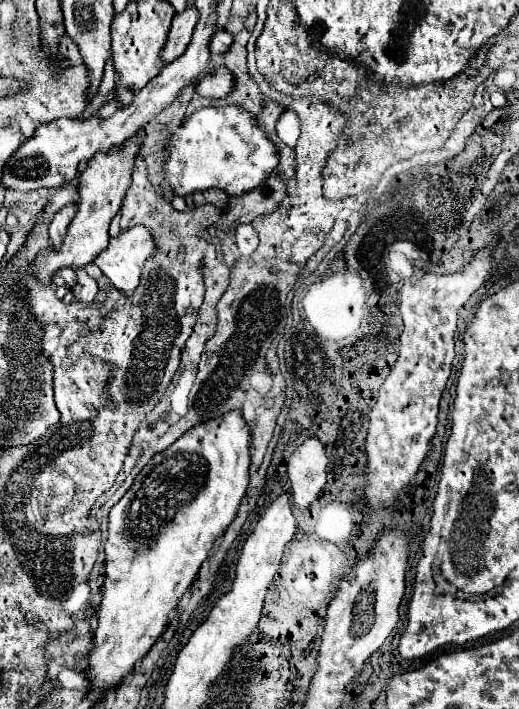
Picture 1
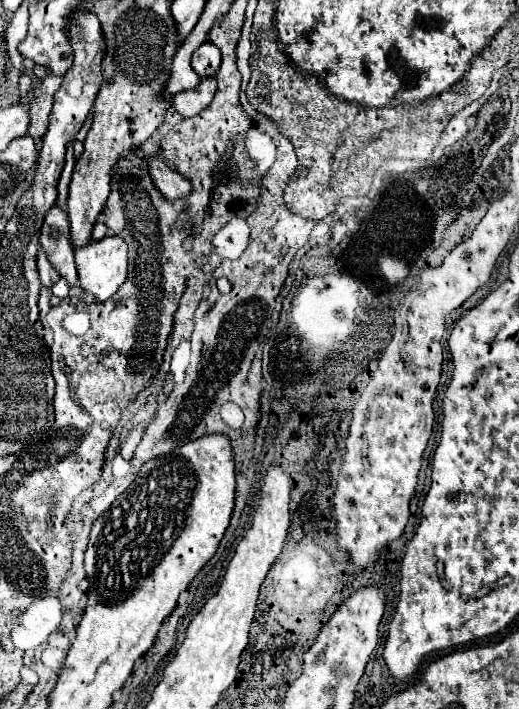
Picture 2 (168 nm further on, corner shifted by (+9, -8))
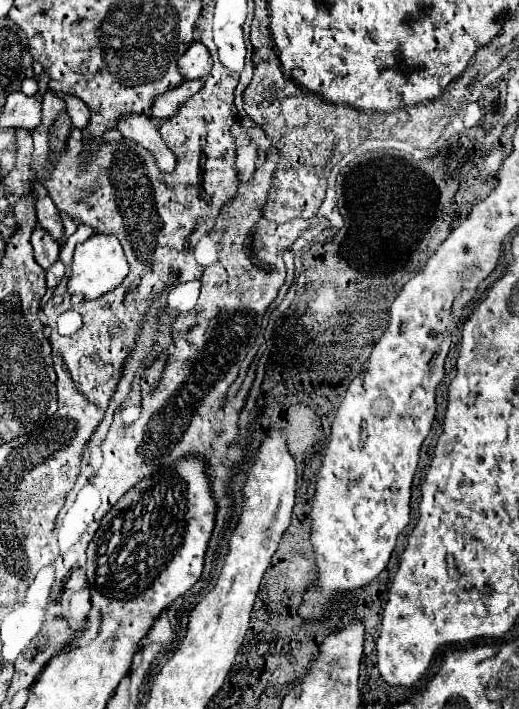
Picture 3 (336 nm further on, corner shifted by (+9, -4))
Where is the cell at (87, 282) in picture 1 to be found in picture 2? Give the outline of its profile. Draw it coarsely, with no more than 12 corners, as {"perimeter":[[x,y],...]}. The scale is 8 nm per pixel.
{"perimeter":[[52,206],[40,246],[72,288],[78,284],[68,246],[68,214]]}

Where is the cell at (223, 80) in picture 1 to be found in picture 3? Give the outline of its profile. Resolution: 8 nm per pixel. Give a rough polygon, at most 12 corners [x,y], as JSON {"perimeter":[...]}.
{"perimeter":[[184,80],[152,100],[152,118],[174,116],[202,80]]}

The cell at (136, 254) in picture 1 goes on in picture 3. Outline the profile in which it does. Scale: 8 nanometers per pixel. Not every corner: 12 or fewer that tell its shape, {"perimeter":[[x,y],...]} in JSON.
{"perimeter":[[110,234],[78,244],[68,292],[94,300],[122,284],[128,262]]}

